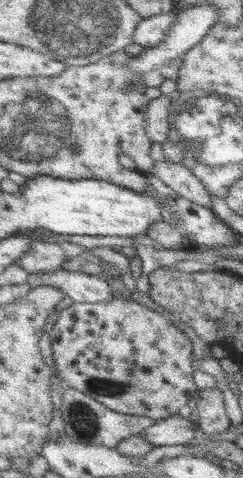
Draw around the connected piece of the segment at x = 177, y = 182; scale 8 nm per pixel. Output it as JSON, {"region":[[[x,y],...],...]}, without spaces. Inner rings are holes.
{"region":[[[168,160],[156,161],[154,170],[168,186],[177,190],[181,196],[196,201],[198,204],[207,205],[214,212],[210,189],[205,182],[186,163],[174,163]]]}

